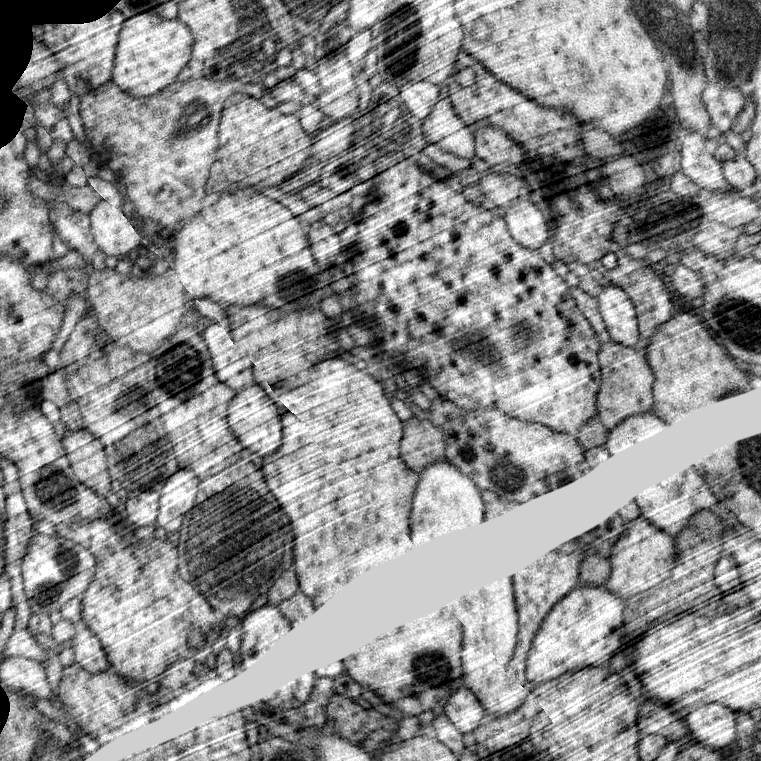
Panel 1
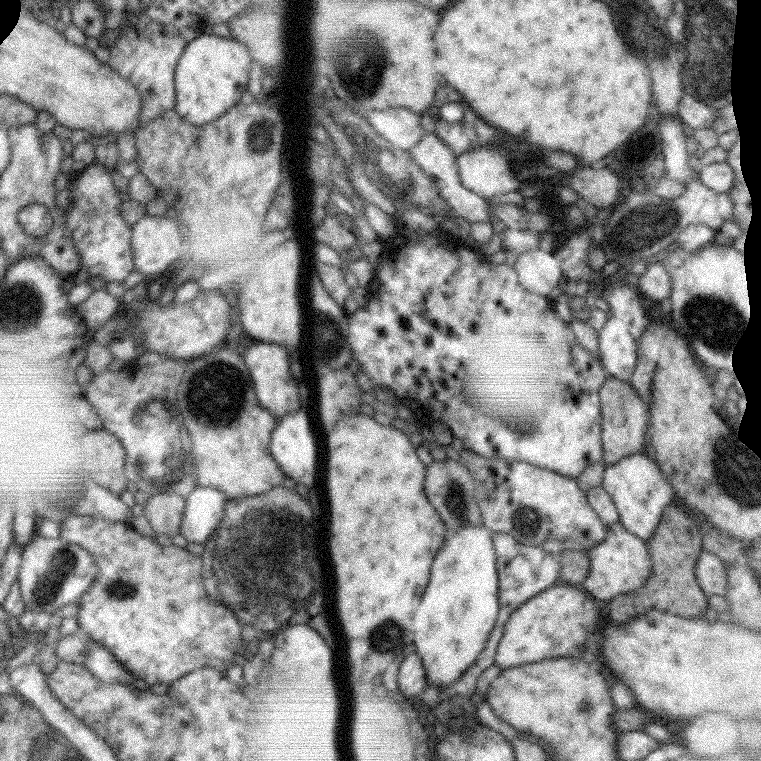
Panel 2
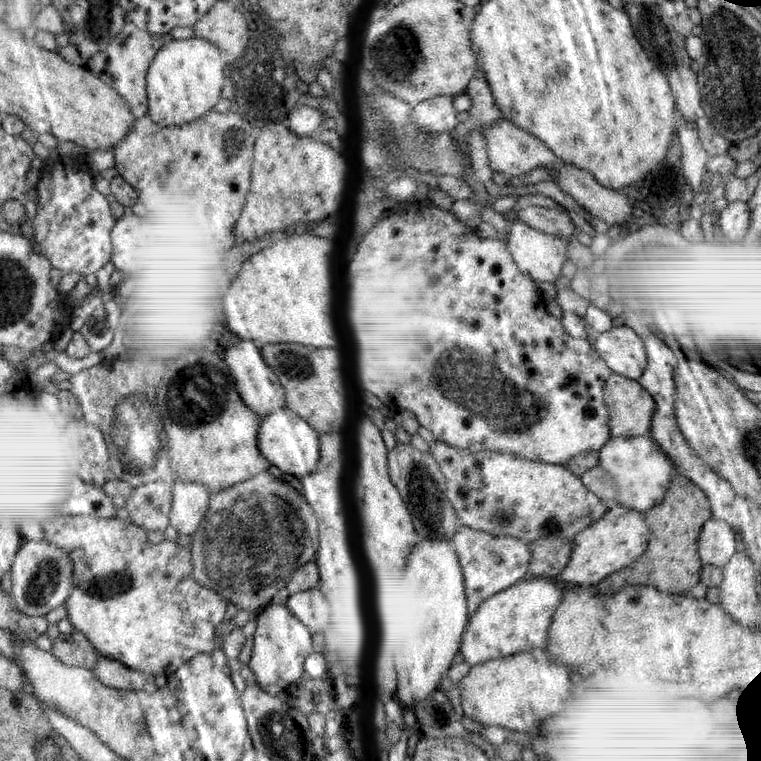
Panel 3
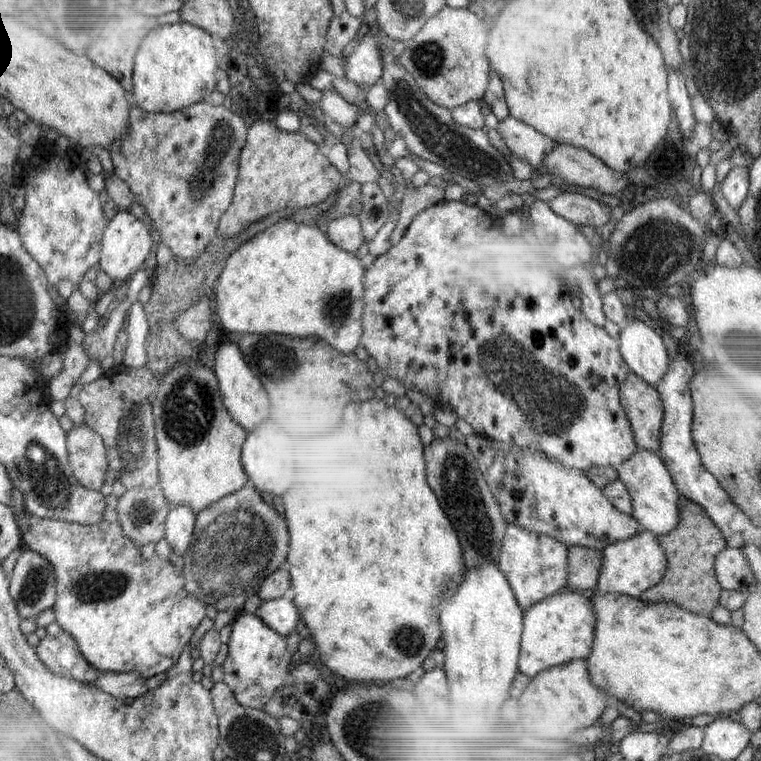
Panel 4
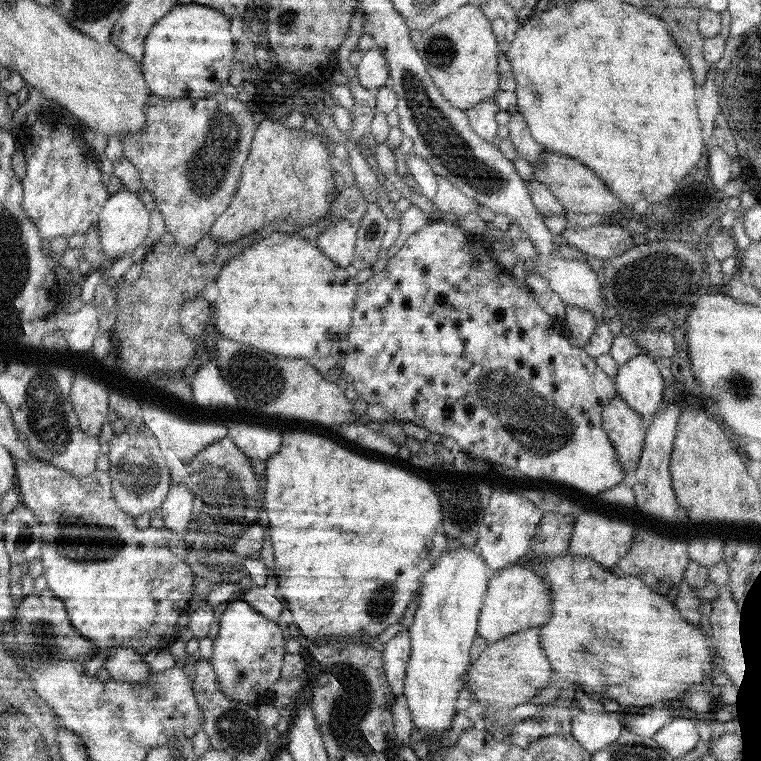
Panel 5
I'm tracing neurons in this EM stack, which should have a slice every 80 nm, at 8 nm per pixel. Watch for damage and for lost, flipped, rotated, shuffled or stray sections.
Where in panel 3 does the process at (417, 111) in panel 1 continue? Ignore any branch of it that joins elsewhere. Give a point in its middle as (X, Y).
(435, 115)

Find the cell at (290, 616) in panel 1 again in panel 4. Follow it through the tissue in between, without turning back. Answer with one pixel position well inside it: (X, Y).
(280, 615)

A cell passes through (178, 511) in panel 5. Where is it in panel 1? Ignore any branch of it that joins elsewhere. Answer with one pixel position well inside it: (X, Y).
(178, 499)

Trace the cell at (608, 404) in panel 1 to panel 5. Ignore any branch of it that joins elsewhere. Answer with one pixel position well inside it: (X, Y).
(626, 429)

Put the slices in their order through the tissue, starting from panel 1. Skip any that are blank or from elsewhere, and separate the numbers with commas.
1, 2, 3, 4, 5

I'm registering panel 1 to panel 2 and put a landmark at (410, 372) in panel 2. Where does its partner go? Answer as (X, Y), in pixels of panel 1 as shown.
(386, 318)

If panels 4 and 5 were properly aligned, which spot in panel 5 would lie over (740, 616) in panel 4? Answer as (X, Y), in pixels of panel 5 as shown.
(707, 599)

